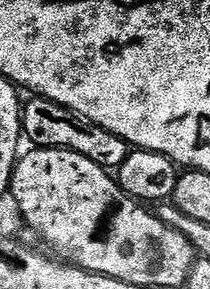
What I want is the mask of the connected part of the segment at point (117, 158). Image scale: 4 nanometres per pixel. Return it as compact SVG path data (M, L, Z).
M46 96L26 99L21 116L23 136L26 141L30 140L30 145L38 148L66 148L91 158L91 162L106 170L116 170L131 151L130 144L123 138L111 134L111 130L103 130L103 126L95 126L95 122L75 114L75 110L67 110L67 106L59 102L48 100Z

